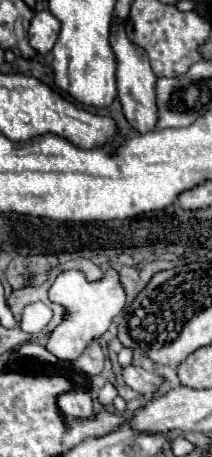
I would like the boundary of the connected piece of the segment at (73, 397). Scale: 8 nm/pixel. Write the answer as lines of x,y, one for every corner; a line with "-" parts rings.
69,391
57,397
57,405
65,417
71,419
93,419
93,401
91,395
85,391

